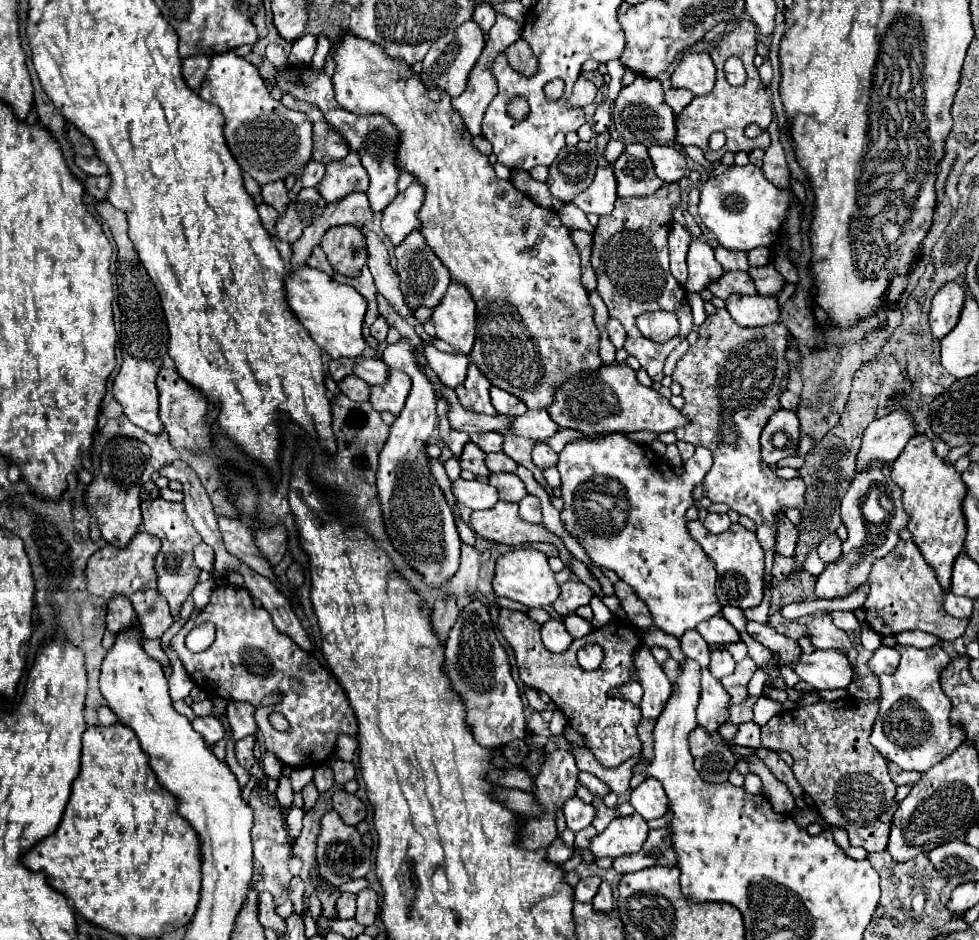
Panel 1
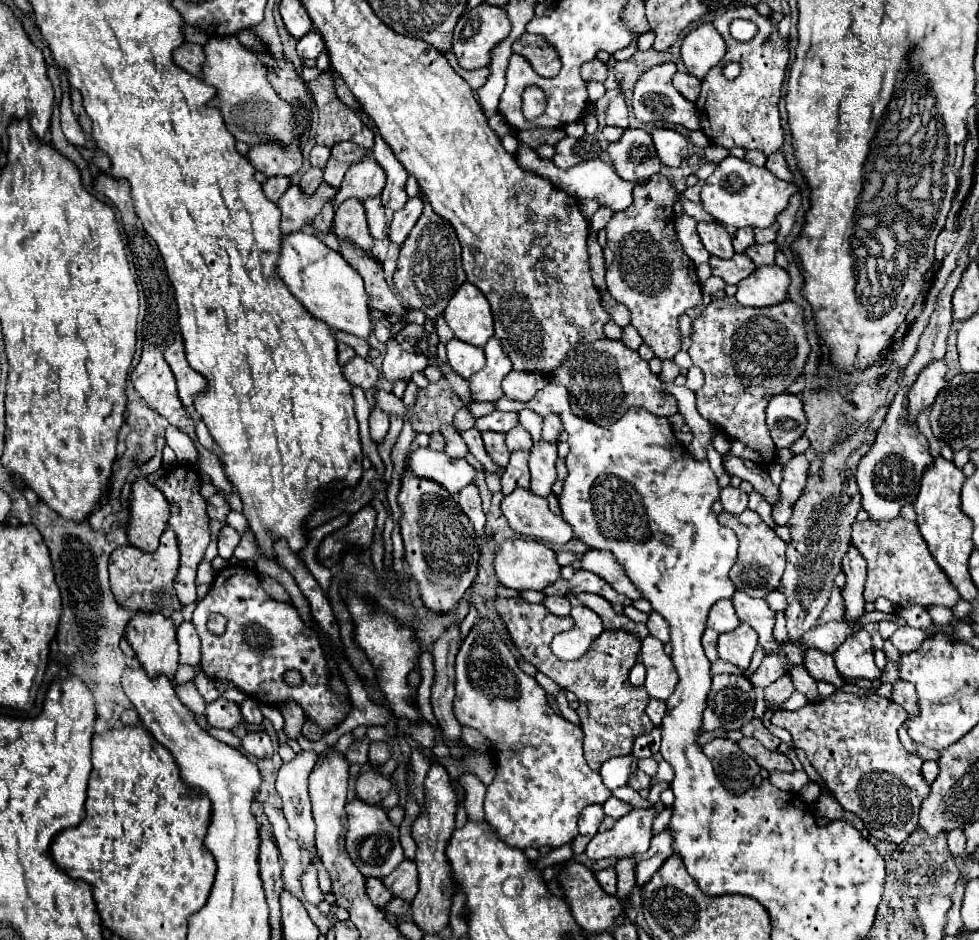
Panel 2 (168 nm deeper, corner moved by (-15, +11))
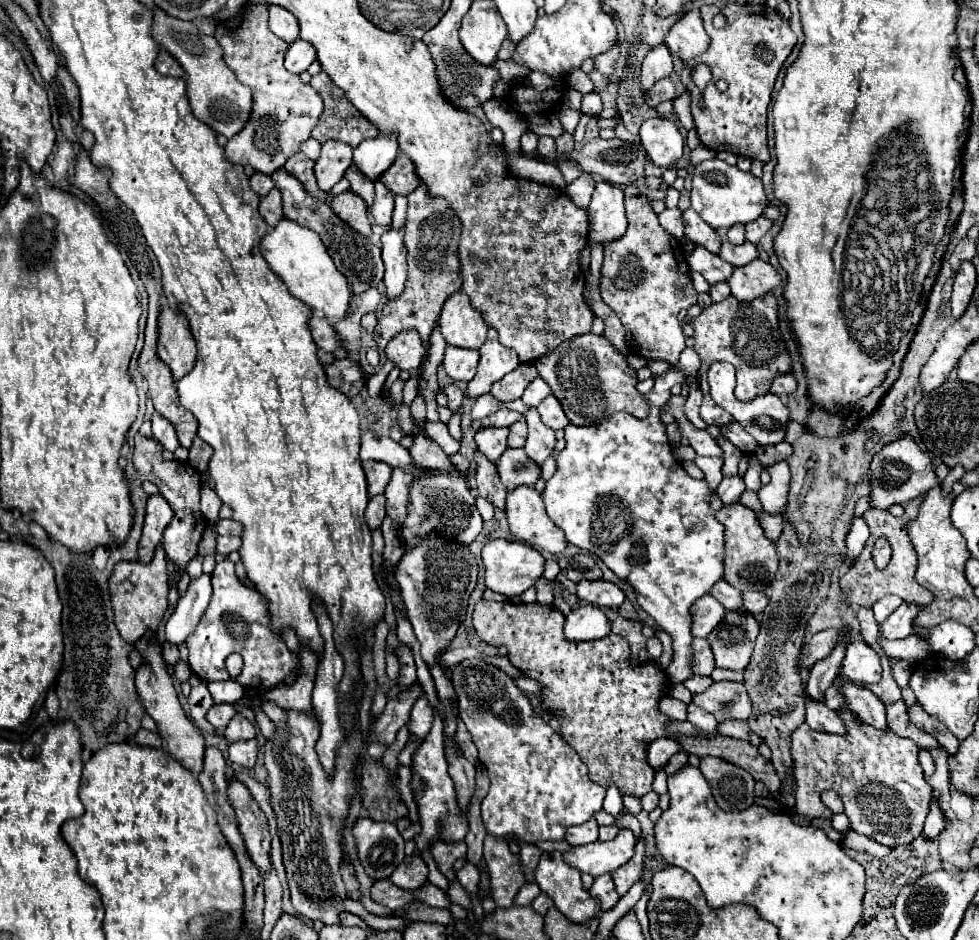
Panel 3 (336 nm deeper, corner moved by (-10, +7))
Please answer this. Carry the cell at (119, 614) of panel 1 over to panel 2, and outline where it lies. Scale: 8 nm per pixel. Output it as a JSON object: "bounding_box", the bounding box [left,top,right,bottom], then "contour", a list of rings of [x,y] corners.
{"bounding_box":[125,610,179,680],"contour":[[[137,610],[127,624],[125,636],[149,676],[167,674],[169,680],[173,680],[179,656],[171,618]]]}

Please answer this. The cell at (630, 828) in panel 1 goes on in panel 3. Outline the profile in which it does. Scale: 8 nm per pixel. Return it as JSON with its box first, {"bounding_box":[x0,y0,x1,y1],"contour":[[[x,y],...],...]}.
{"bounding_box":[564,830,636,876],"contour":[[[620,830],[618,836],[610,842],[592,842],[582,846],[572,846],[564,852],[564,862],[578,872],[586,872],[590,876],[600,876],[606,872],[614,872],[622,864],[626,864],[634,856],[636,840],[630,830]]]}

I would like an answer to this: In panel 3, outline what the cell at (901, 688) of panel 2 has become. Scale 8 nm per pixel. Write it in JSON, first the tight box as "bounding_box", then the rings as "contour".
{"bounding_box":[908,704,960,754],"contour":[[[914,704],[908,712],[910,712],[910,720],[914,720],[914,724],[918,724],[918,728],[926,730],[928,734],[932,734],[932,736],[946,748],[948,754],[956,754],[956,752],[958,752],[960,742],[954,738],[954,734],[952,734],[940,720],[928,716],[928,714],[922,710],[920,704]]]}

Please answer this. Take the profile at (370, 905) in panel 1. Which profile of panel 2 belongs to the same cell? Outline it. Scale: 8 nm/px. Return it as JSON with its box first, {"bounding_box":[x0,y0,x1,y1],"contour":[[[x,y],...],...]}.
{"bounding_box":[383,860,419,900],"contour":[[[403,860],[389,876],[383,878],[383,886],[391,890],[393,896],[403,900],[413,900],[413,896],[417,894],[417,884],[419,876],[413,860]]]}

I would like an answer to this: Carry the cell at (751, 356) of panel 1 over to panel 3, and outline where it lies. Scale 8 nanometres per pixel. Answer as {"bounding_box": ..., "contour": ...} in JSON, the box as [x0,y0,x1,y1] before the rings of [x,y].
{"bounding_box":[694,292,790,424],"contour":[[[768,292],[760,298],[754,298],[752,302],[740,302],[734,296],[728,296],[720,304],[712,304],[710,308],[702,310],[700,316],[694,318],[694,328],[696,328],[696,346],[694,350],[698,352],[702,366],[698,372],[700,380],[700,390],[704,394],[702,406],[700,406],[700,418],[706,424],[730,424],[730,416],[722,412],[714,404],[714,400],[708,394],[708,382],[706,382],[706,370],[712,362],[724,360],[734,364],[736,368],[736,396],[738,400],[752,400],[752,396],[762,396],[770,390],[772,380],[778,374],[786,374],[790,370],[790,356],[784,348],[784,340],[778,330],[778,310],[776,310],[776,298]]]}

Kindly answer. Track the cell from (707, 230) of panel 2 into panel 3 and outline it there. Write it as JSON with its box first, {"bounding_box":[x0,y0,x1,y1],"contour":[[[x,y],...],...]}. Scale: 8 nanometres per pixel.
{"bounding_box":[682,210,720,254],"contour":[[[684,210],[682,212],[682,220],[684,220],[684,236],[688,240],[692,240],[694,244],[700,244],[704,248],[708,248],[714,254],[718,252],[718,248],[720,248],[718,234],[694,210]]]}

